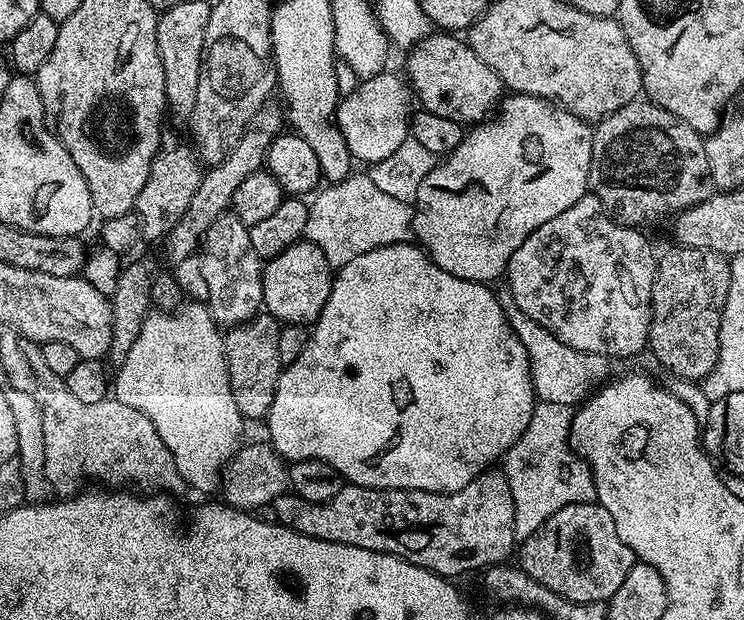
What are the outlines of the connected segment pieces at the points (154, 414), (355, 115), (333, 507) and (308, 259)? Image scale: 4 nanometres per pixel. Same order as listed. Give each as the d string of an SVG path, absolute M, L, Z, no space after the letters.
M185 302L180 307L175 308L173 312L149 311L148 316L144 320L142 330L134 342L134 346L130 346L130 354L126 354L126 358L119 361L117 368L120 369L114 372L115 399L121 400L126 406L134 406L134 410L146 414L146 418L150 418L150 422L154 422L154 430L158 430L158 438L162 438L162 442L166 442L166 450L170 450L170 454L174 454L174 462L178 466L178 474L182 474L185 485L189 489L193 488L196 492L212 492L216 488L217 491L222 484L224 467L230 462L232 455L242 447L240 435L244 432L246 421L241 416L238 406L234 403L234 394L230 390L230 374L226 366L222 328L221 325L217 324L216 319L213 318L212 311L208 309L207 303Z
M385 70L361 81L357 88L341 99L336 110L336 124L346 138L347 149L355 161L371 166L390 158L410 134L414 96L408 82L400 75Z
M489 470L480 472L478 478L474 478L474 482L470 482L466 486L462 486L462 490L457 492L423 492L422 490L402 489L402 488L367 488L366 486L358 486L357 484L345 483L344 487L338 490L338 494L334 494L334 498L330 498L326 504L315 504L314 502L306 502L301 496L285 494L276 499L270 506L271 511L276 511L274 515L275 523L283 524L285 528L294 530L298 534L306 534L310 538L318 538L326 542L338 542L346 546L358 546L362 550L370 550L371 552L385 552L391 556L400 556L403 560L408 560L412 564L422 566L431 572L437 572L439 576L445 578L457 578L463 572L476 572L487 570L495 565L503 564L509 559L508 555L513 555L514 549L517 547L518 541L514 534L514 497L510 494L510 482L506 482L503 471Z
M300 240L294 246L282 250L282 254L278 254L264 264L264 308L267 315L279 320L281 325L315 325L317 318L322 314L322 310L326 306L326 298L330 298L333 279L334 269L328 263L326 254L311 240Z

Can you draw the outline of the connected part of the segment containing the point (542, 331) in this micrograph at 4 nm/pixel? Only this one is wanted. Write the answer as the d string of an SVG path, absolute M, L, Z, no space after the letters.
M501 291L499 297L514 334L518 334L518 342L526 346L532 385L539 403L579 405L613 375L612 368L608 365L611 364L609 357L574 350L574 346L566 346L558 338L554 338L554 334L550 334L546 326L538 326L538 322L526 318L526 314L522 314L522 310L518 310L518 306L512 302L511 292Z

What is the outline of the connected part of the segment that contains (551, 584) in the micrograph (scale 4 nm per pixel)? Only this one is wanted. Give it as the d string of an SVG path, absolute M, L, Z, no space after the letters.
M598 502L562 506L558 514L550 514L546 522L530 538L519 545L519 567L524 569L534 582L542 582L546 590L554 590L570 602L607 602L626 582L626 574L637 564L637 558L618 538L618 526Z

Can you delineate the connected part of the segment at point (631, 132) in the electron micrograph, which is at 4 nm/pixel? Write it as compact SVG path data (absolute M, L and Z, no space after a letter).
M647 98L632 100L622 110L614 110L595 125L592 138L592 161L588 186L597 196L613 220L629 226L644 226L647 220L675 217L690 206L713 195L710 162L706 162L705 137L674 114L652 103Z

